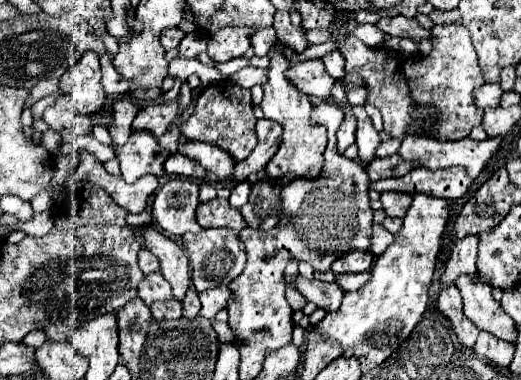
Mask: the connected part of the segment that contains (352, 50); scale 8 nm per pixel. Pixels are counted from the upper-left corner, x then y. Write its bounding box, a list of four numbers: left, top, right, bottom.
[338,25,484,141]

